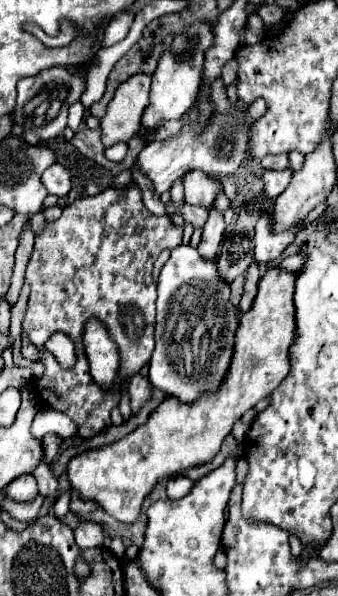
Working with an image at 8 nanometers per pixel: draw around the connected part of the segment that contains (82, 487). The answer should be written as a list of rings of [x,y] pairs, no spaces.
[[[270,267],[264,273],[252,309],[240,319],[232,367],[218,393],[206,393],[194,403],[180,403],[174,397],[166,397],[148,421],[124,439],[76,455],[66,471],[70,485],[84,499],[100,503],[114,519],[134,523],[144,497],[160,477],[180,475],[186,467],[212,461],[224,437],[232,431],[232,425],[260,399],[268,397],[288,375],[288,351],[296,337],[296,307],[292,295],[298,275],[300,271],[280,267]]]

